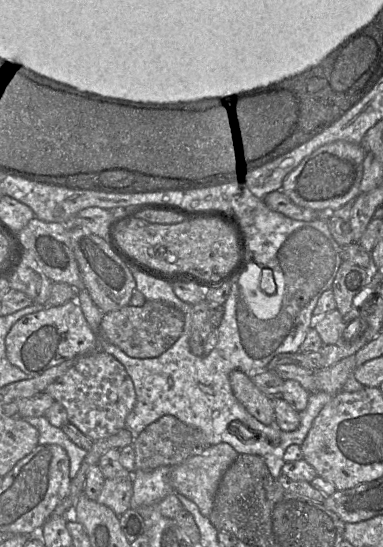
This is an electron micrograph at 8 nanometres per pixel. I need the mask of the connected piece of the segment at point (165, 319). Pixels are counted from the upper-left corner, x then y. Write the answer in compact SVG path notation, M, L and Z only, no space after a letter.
M149 300L144 305L127 305L120 310L106 313L102 317L98 338L119 347L133 358L156 358L168 350L181 336L184 314L176 306L160 300Z

